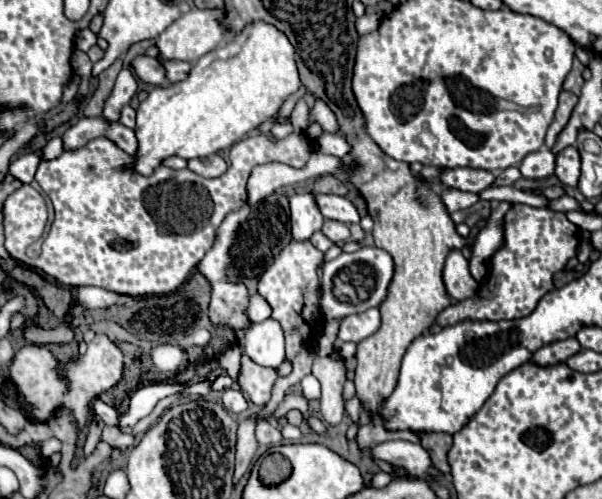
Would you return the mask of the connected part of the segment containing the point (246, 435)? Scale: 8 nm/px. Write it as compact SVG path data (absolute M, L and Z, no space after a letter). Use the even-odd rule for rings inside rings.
M249 415L247 419L241 421L239 433L237 433L237 461L235 461L235 483L251 469L253 455L257 451L257 441L255 441L255 415Z

